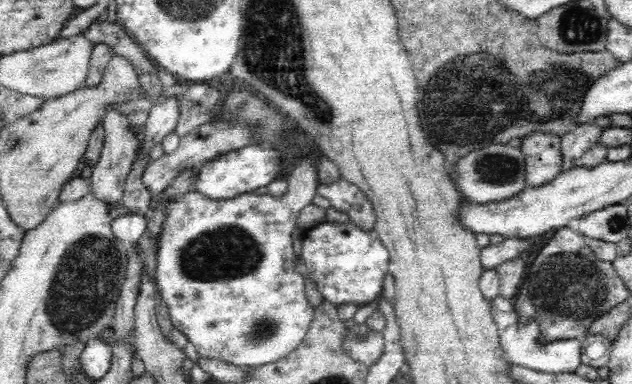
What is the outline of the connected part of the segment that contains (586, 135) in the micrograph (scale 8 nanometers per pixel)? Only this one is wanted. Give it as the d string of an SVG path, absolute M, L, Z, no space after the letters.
M588 122L577 125L571 131L561 136L562 170L580 166L578 162L585 150L595 146L610 126L598 126Z

